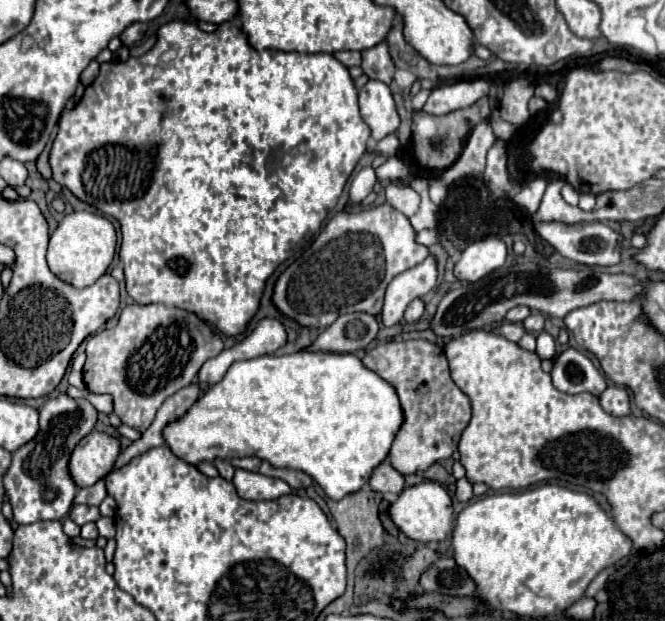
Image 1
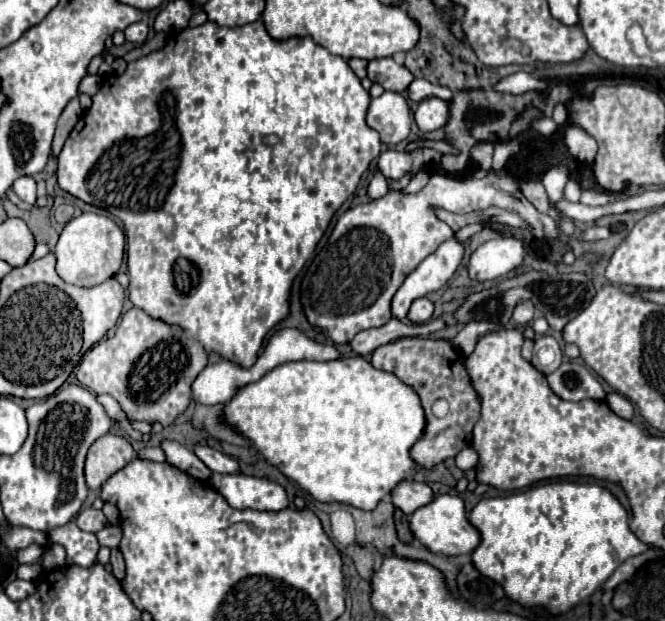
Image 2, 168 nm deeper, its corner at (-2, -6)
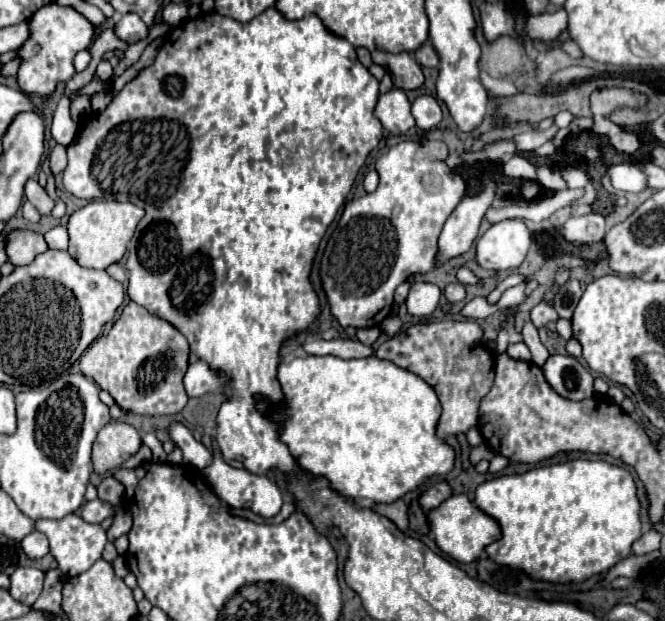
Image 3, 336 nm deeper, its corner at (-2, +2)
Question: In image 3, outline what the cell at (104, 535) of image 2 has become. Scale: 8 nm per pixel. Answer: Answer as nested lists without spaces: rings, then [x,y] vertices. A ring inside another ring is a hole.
[[[126,510],[118,512],[118,514],[114,516],[112,526],[106,530],[108,540],[110,540],[110,542],[114,542],[116,538],[120,538],[120,536],[128,534],[128,532],[130,532],[130,528],[132,528],[132,516],[130,516],[130,512],[126,512]]]

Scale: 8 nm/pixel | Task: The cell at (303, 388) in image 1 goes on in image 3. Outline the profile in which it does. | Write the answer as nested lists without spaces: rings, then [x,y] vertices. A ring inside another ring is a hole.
[[[304,356],[304,358],[294,358],[294,360],[282,360],[278,364],[278,374],[276,374],[280,386],[282,386],[282,402],[280,404],[272,404],[268,398],[256,394],[254,400],[256,400],[256,408],[270,420],[278,426],[278,434],[280,434],[280,440],[288,446],[292,458],[296,458],[296,464],[310,476],[314,478],[324,478],[330,482],[330,486],[346,496],[346,498],[368,498],[372,502],[394,502],[398,500],[400,496],[404,496],[406,492],[410,490],[416,490],[426,478],[430,476],[436,476],[436,474],[446,474],[452,470],[454,466],[454,450],[436,436],[436,424],[438,424],[438,418],[440,418],[440,402],[434,394],[434,390],[416,374],[404,370],[404,368],[398,368],[394,362],[388,362],[388,360],[378,360],[376,356],[368,356],[368,358],[352,358],[352,360],[342,360],[342,358],[336,358],[336,356]]]

